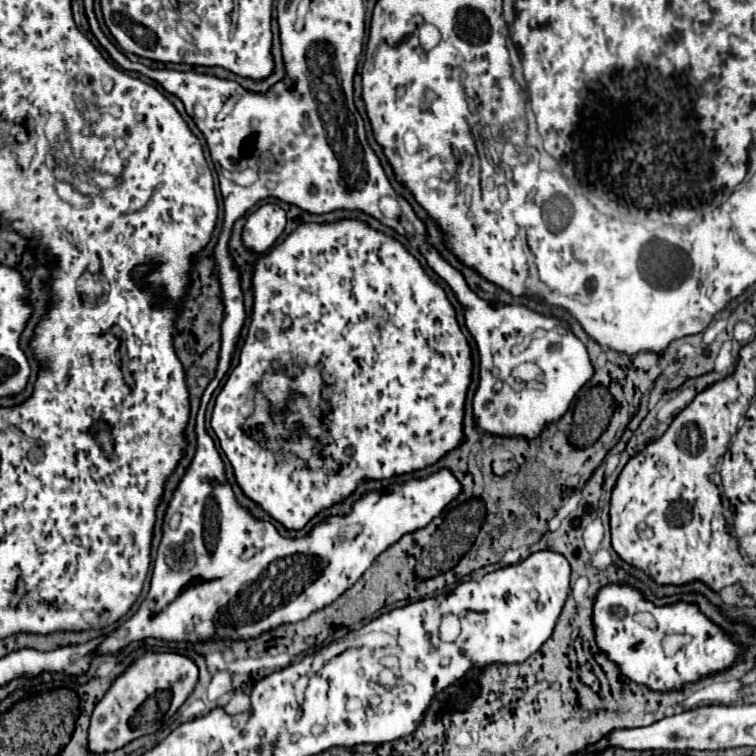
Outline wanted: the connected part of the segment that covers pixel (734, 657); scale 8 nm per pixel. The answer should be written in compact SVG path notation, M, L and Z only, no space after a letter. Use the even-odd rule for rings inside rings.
M608 584L598 590L592 606L592 624L598 650L604 652L626 678L654 692L682 690L686 684L724 672L732 668L744 652L732 634L724 632L700 612L698 604L676 602L672 606L656 606L630 584ZM668 634L686 634L692 636L692 642L682 646L674 656L666 656L662 640Z

